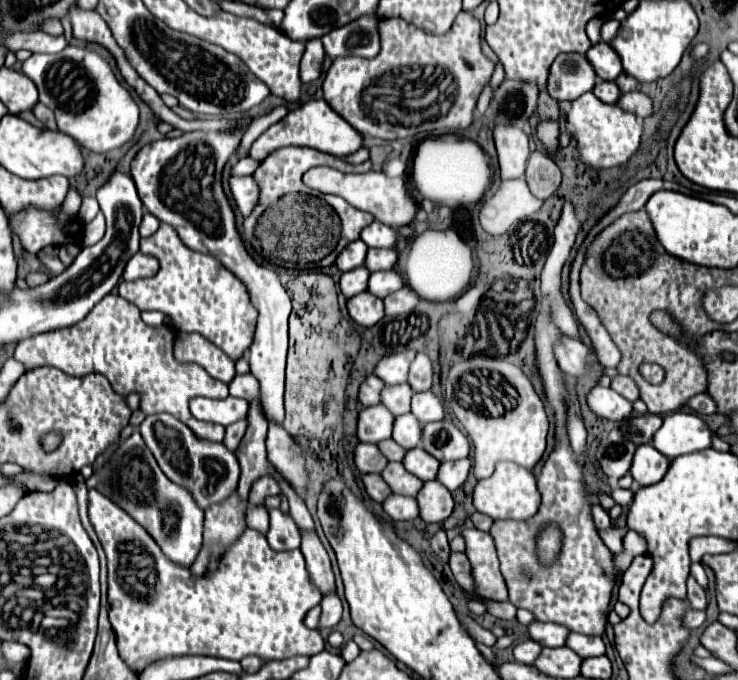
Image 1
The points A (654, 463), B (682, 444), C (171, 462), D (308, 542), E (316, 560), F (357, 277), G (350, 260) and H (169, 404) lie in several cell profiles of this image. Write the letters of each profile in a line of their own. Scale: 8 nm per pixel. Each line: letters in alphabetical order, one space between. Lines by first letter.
A
B
C
D E
F
G
H

